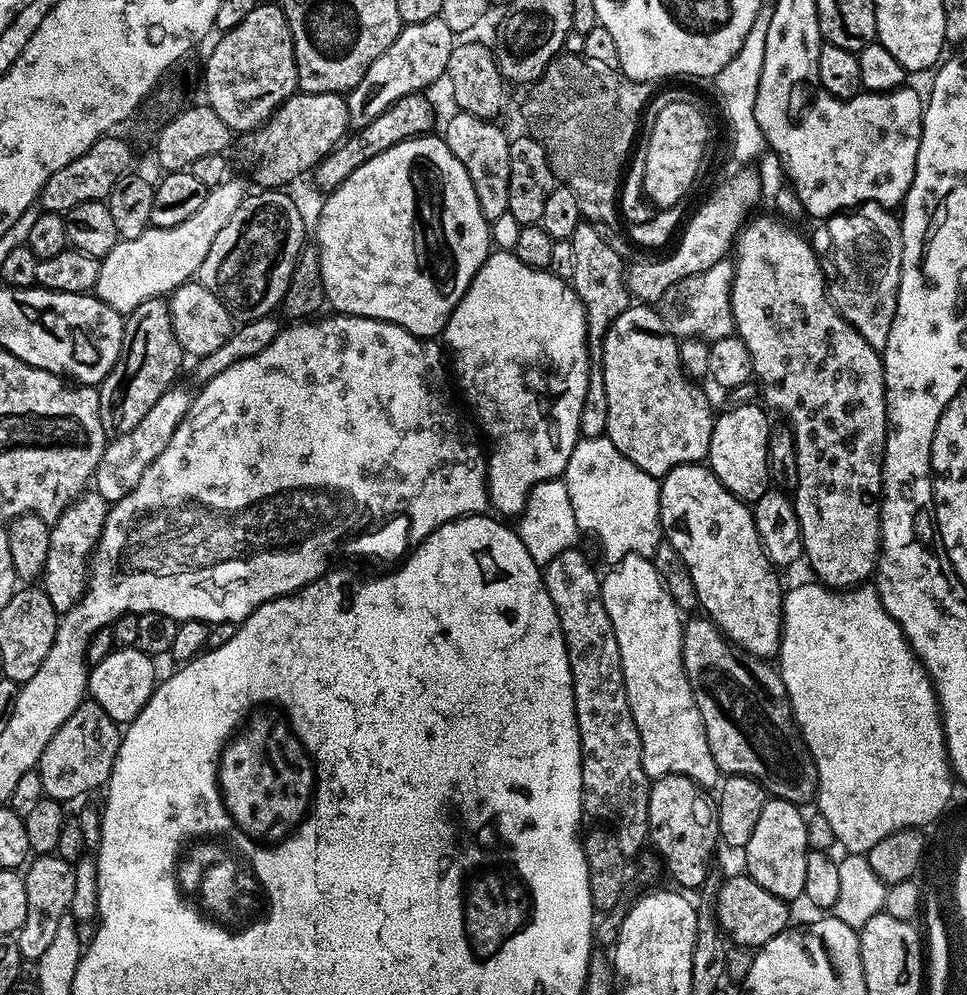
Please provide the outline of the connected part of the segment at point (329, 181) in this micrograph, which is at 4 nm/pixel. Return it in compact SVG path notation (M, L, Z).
M417 94L394 102L394 106L382 110L382 114L374 118L374 122L355 129L345 136L327 156L323 156L320 163L310 172L310 177L312 176L313 182L321 188L321 193L327 194L342 186L342 182L346 182L346 178L350 178L350 174L354 174L358 166L366 166L370 158L378 158L378 154L390 150L390 146L398 146L398 142L413 140L415 136L429 135L433 131L432 104L426 97L427 95Z

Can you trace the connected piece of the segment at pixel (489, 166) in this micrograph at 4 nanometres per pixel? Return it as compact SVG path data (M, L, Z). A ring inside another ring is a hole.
M456 110L453 113L444 124L442 139L446 146L450 146L454 158L458 158L462 166L466 166L466 174L470 174L470 186L474 186L474 194L478 194L478 206L486 219L493 222L508 212L510 202L510 136L499 128L501 126L499 123L483 120L469 112Z

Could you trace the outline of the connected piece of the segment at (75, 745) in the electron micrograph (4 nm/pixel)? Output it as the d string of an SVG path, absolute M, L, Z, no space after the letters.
M85 699L83 704L58 726L58 730L46 748L42 750L42 758L38 771L42 778L42 790L49 800L69 802L92 792L95 788L103 789L108 782L108 775L116 761L116 752L120 749L121 729L98 706L95 700Z

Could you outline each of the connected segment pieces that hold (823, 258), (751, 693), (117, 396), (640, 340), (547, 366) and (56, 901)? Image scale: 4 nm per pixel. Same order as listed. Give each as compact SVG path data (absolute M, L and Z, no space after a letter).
M862 204L851 210L836 213L823 221L824 237L815 241L814 247L820 258L820 268L824 271L824 279L828 282L828 296L837 308L842 319L870 346L883 350L886 338L890 338L890 326L896 313L896 295L902 274L902 230L900 216L883 204Z
M693 615L691 619L684 625L684 669L688 675L688 681L692 687L694 694L694 702L698 706L698 710L702 714L702 722L706 730L706 742L710 742L710 754L714 754L714 762L719 766L721 773L735 774L738 776L754 776L759 777L760 772L776 772L776 781L773 782L772 788L770 784L770 792L773 797L788 800L791 804L803 806L813 799L816 795L816 787L818 786L818 774L814 766L814 758L810 754L810 750L804 744L804 739L800 736L800 729L796 726L796 720L792 716L792 707L788 701L788 691L782 682L779 671L775 667L772 668L767 659L751 656L749 652L743 652L738 645L732 643L725 636L724 631L718 627L714 621L705 618L703 615Z
M167 299L146 300L128 313L120 356L98 386L105 437L115 438L134 430L134 426L146 418L154 402L158 402L165 390L177 383L176 375L183 360L186 360L186 353L180 349L178 338L174 338Z
M633 303L610 326L599 345L600 364L606 382L606 435L634 466L646 470L646 474L663 478L671 468L680 464L699 464L710 450L710 434L714 411L701 385L682 370L680 346L677 337L662 330L660 313L647 303Z
M496 250L482 262L482 266L474 274L466 294L462 294L458 306L450 314L448 325L444 327L442 333L442 344L450 357L451 367L452 364L456 367L456 380L460 383L460 388L464 391L469 406L476 411L477 418L484 423L484 432L488 435L489 442L492 443L492 452L490 448L486 456L488 462L488 499L491 507L497 508L501 512L501 514L499 513L501 517L519 517L520 511L526 506L526 498L532 487L538 482L563 477L566 462L570 462L570 454L574 454L576 441L581 439L580 415L582 414L582 402L586 398L590 371L590 365L588 365L590 345L588 343L588 323L584 313L584 304L577 298L569 281L560 280L547 270L526 266L516 257L515 251Z
M40 854L23 869L22 875L26 888L26 918L15 938L21 957L35 962L50 945L62 916L69 913L70 898L74 896L74 867L61 856Z

